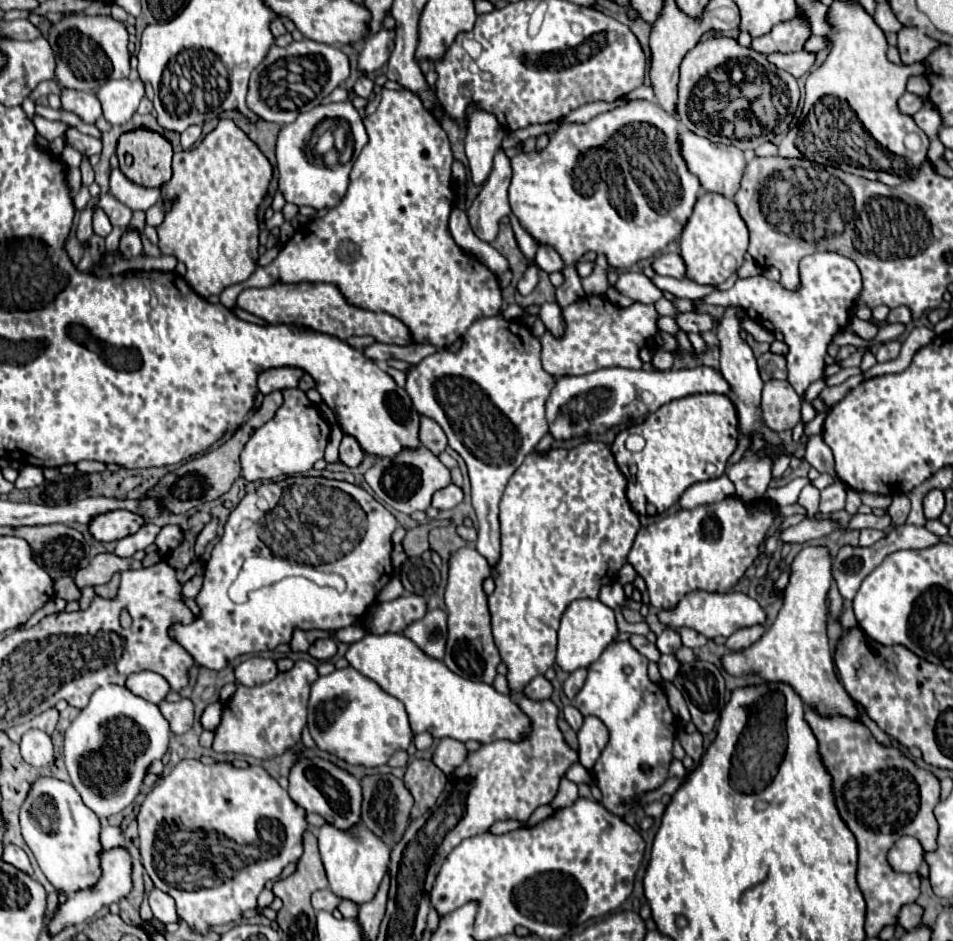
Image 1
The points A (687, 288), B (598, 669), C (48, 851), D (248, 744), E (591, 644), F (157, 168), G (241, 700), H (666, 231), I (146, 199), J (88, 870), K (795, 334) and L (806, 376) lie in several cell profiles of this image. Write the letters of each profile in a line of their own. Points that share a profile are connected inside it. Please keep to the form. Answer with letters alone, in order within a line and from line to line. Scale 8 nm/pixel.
A
B
C J
D G
E
F
H
I
K L

